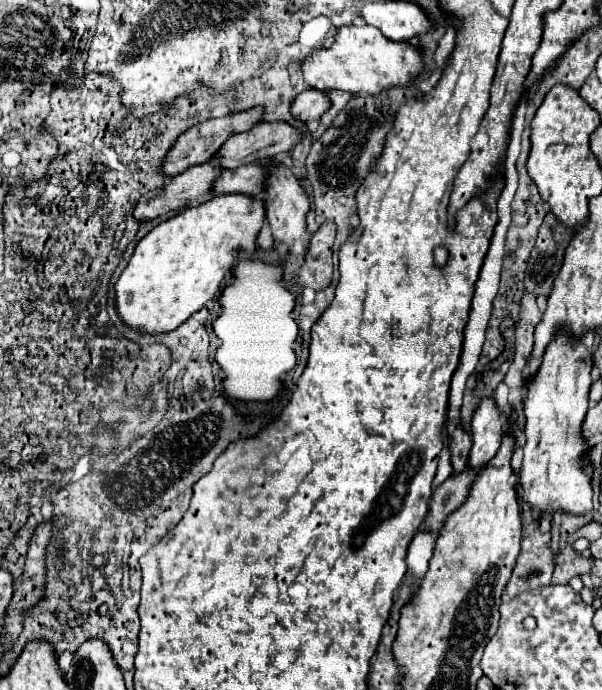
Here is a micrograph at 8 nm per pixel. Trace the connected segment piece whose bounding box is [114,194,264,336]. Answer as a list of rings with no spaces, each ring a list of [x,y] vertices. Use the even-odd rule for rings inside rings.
[[[244,194],[214,196],[198,208],[186,208],[180,214],[154,226],[134,248],[134,254],[114,284],[116,312],[120,320],[138,334],[166,334],[176,330],[194,312],[198,312],[208,300],[218,298],[218,288],[226,274],[234,266],[234,254],[244,250],[252,254],[256,250],[256,236],[264,218],[264,204],[254,202]]]

